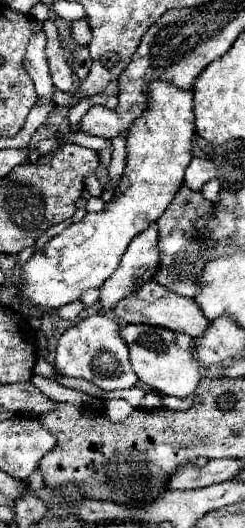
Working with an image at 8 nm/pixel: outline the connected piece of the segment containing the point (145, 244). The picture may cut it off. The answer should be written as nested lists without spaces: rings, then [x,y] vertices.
[[[152,223],[146,231],[132,239],[120,267],[100,287],[102,309],[114,309],[120,299],[132,295],[146,281],[150,281],[154,277],[154,269],[158,267],[158,253],[158,225]]]

